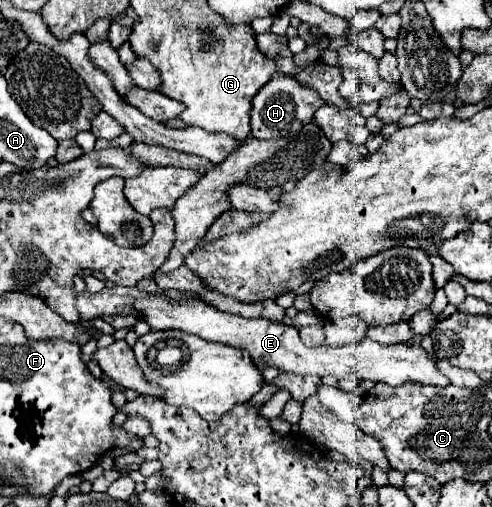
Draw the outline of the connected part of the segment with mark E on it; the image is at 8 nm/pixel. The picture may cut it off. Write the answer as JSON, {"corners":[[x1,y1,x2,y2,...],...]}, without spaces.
{"corners":[[158,293,148,299,136,301,136,307,142,311,144,321,152,329,180,329,184,333,198,335,206,341,224,343,230,347,246,349,252,357,252,361,258,365,258,369,264,367,278,367,286,373,298,373,298,375,316,375,326,377,334,375,336,379,350,379,350,371,356,373,362,379,382,381,392,387,400,383,420,383,420,385,450,385,450,379,442,375,436,367,434,355,424,351,418,343,394,343,394,345,382,345,372,339,364,339,360,345,344,345,344,347,306,347,300,341,300,335,294,327,288,327,284,323,272,323,266,319,244,319,240,315,230,315,224,311,218,311,216,307,200,301,200,299,170,299,164,293]]}

